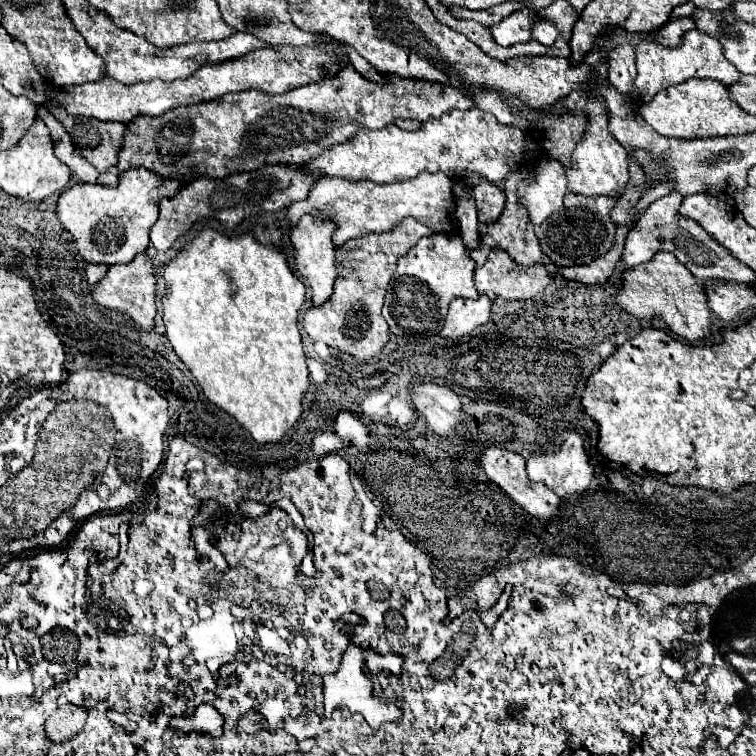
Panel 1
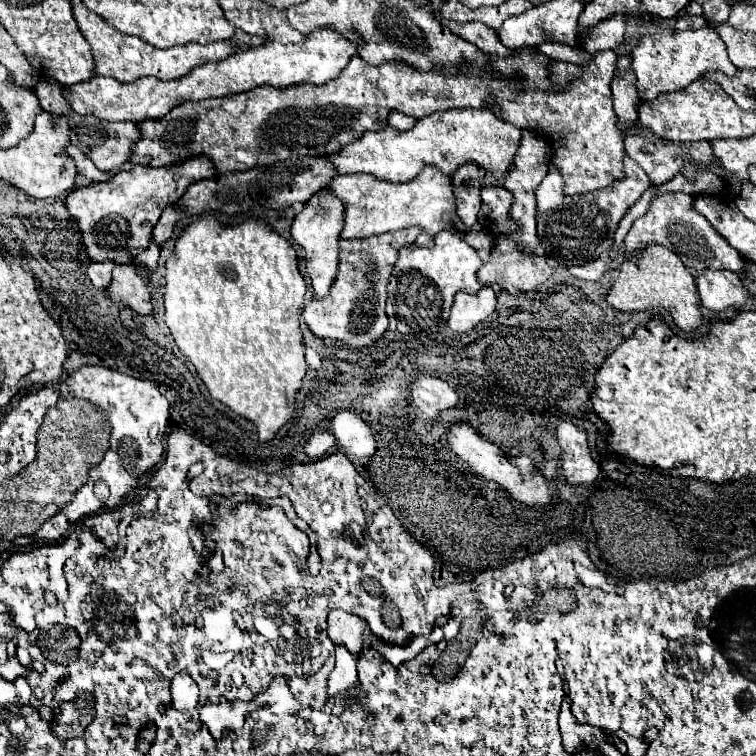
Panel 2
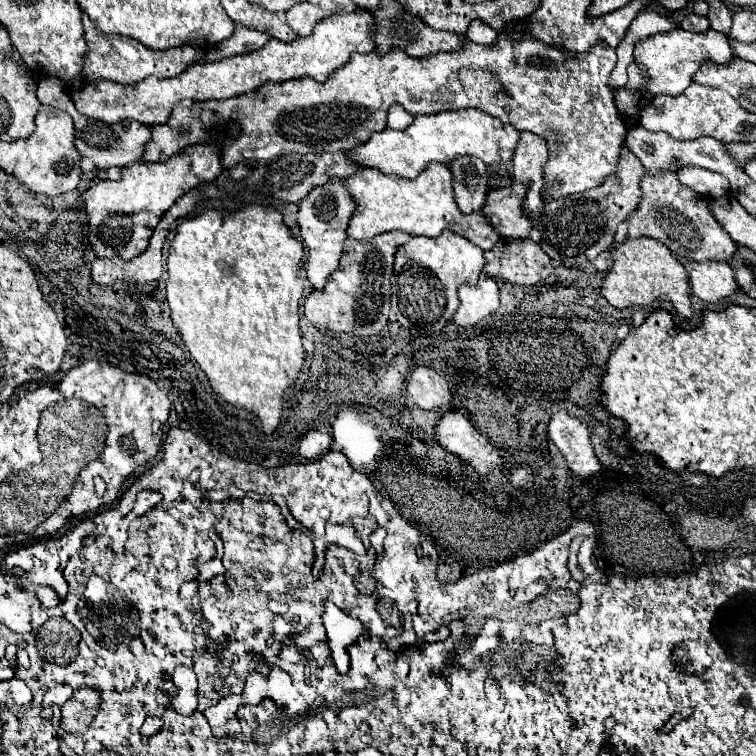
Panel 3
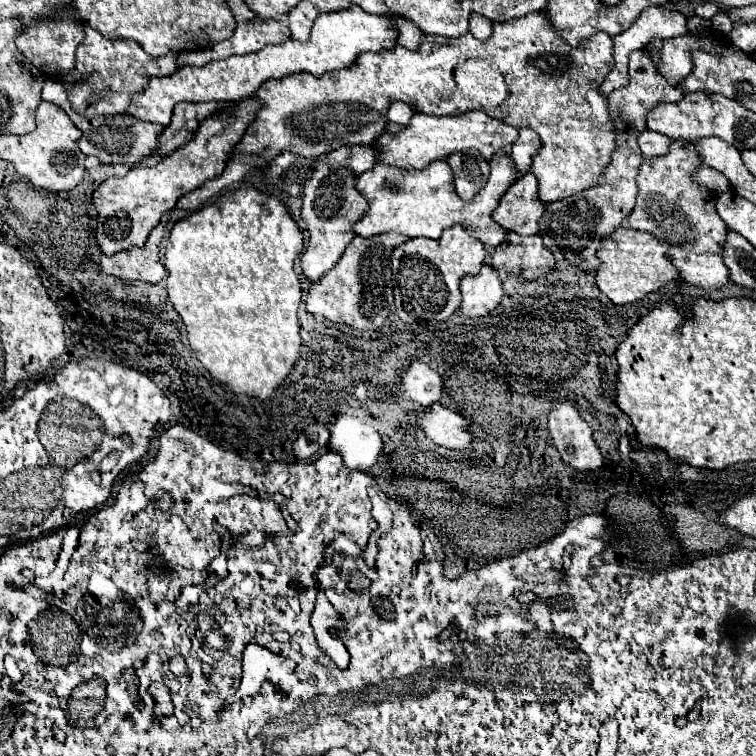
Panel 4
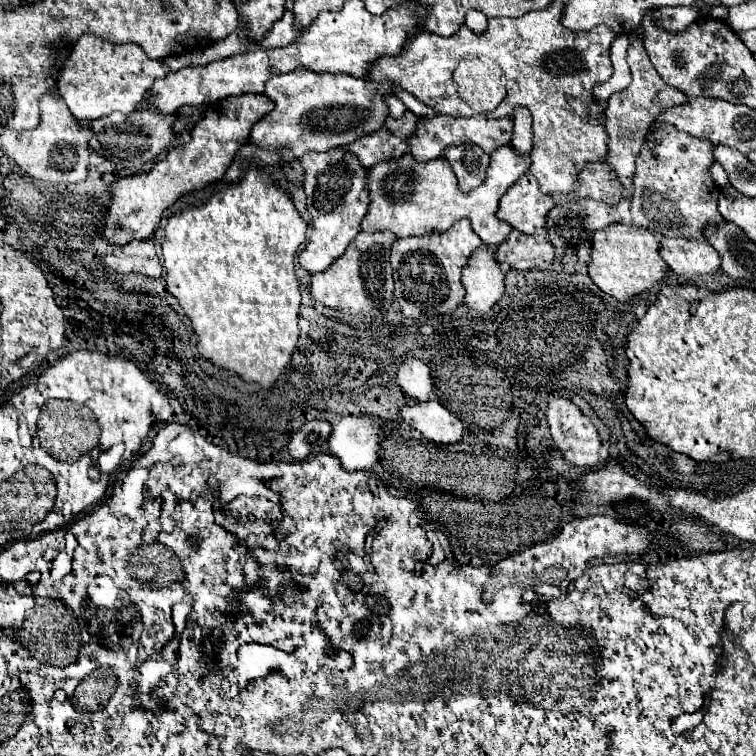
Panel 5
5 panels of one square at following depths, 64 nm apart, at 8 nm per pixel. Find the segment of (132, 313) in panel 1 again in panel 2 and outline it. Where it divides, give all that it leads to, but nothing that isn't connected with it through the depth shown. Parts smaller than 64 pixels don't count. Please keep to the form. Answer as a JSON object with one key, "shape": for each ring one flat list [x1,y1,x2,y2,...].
{"shape":[[132,264,128,266,116,266,112,272,112,282,106,288,112,300,122,302,124,306,130,306,138,314,146,316,152,312,150,304,150,290,148,290,148,278,142,278,136,274,136,268]]}

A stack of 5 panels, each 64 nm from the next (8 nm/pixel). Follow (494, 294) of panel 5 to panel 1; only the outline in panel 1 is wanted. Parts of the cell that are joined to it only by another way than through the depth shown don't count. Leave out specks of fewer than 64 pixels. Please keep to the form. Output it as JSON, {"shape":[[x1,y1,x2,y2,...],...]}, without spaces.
{"shape":[[486,294,480,298,454,298,450,302,450,310,446,316,446,324,442,328,442,336,464,336,470,334,474,328,486,324,490,320,492,300]]}

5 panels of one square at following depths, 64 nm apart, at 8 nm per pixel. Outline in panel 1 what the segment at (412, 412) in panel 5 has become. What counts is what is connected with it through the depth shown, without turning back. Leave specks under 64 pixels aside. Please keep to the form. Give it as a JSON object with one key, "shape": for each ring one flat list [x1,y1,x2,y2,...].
{"shape":[[486,446,478,454,478,466,486,472,486,476,488,476,490,482,498,484,528,514,532,514,532,516,536,516,540,520,546,520,546,518,550,518,558,510,560,498,550,488,546,488,542,482,528,480,528,476,526,476,526,460,520,454,508,452,508,450,498,448,498,446]]}

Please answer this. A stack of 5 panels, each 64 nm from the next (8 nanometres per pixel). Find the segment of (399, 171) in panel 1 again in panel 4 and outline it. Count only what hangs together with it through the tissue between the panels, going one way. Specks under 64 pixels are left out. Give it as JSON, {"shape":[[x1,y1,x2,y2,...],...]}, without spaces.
{"shape":[[470,112,460,116,430,116,430,114,414,114,408,128,398,132,396,136,382,134,374,144,378,146,380,162,398,166,398,168,426,168,426,164,434,160,442,160,452,152,462,152,468,148,476,148,486,160,490,160,498,152,508,152,512,142,518,138,518,130,504,120,494,120,484,112]]}

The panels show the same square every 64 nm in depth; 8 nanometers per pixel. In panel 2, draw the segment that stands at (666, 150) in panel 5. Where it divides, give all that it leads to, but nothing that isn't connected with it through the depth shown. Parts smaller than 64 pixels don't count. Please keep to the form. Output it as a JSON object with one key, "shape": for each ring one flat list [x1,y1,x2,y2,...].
{"shape":[[658,192,654,194,650,208,644,216,636,218,628,236,624,238,624,250,626,256,630,256,634,250,644,248,648,244,660,244,672,250,688,268,702,270,702,268,726,268,742,276,744,264,738,252,726,242,726,238,720,236,712,228,712,224,694,210,694,196,684,192]]}

